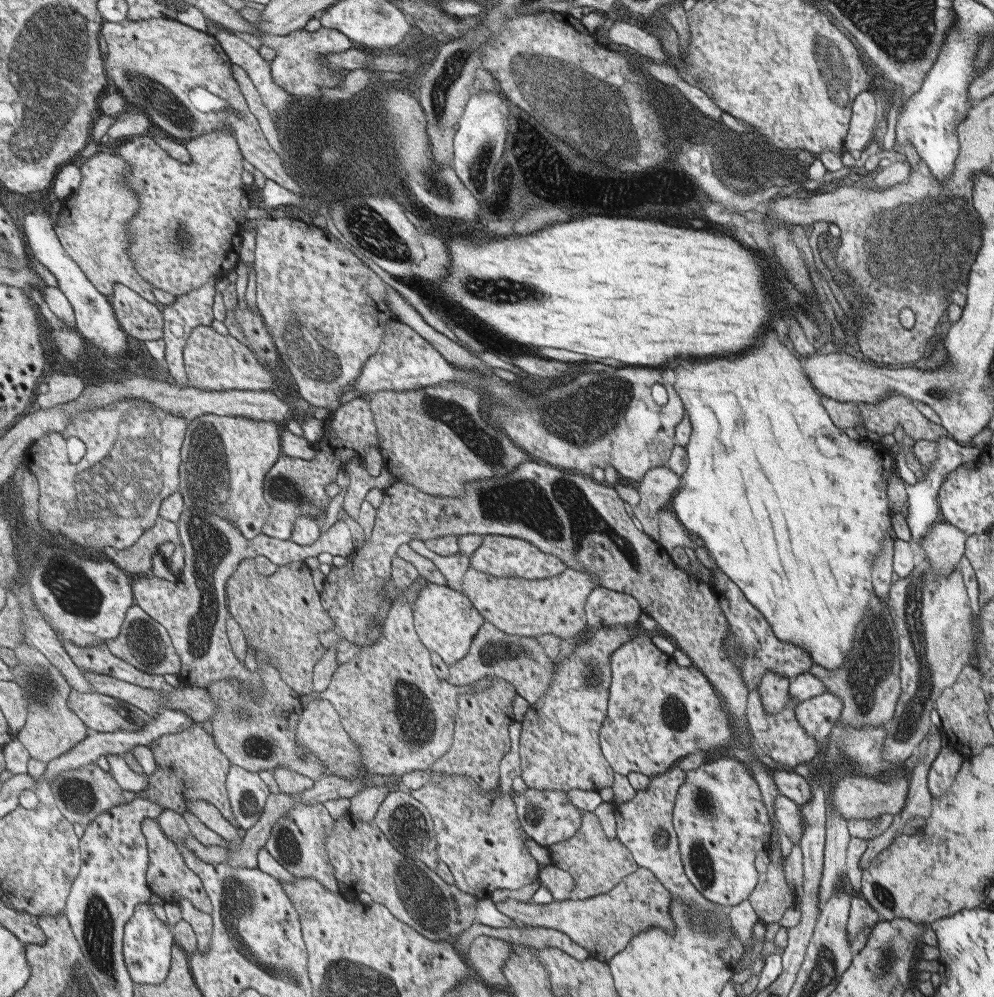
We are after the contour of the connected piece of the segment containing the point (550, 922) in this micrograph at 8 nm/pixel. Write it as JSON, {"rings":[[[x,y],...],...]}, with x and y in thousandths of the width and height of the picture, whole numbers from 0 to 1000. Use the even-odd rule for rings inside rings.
{"rings":[[[643,870],[640,875],[628,880],[614,895],[595,899],[590,903],[575,900],[565,904],[556,903],[547,908],[510,901],[498,906],[498,909],[505,917],[516,923],[523,923],[527,929],[551,930],[570,937],[574,943],[592,954],[593,960],[612,967],[642,936],[658,930],[675,936],[678,931],[673,914],[675,900],[674,894],[669,893],[655,873]]]}

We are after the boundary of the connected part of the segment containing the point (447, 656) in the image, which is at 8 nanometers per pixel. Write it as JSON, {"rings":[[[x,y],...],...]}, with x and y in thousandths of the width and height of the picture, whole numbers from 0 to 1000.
{"rings":[[[431,584],[428,590],[422,594],[416,608],[416,620],[425,644],[434,653],[439,654],[450,667],[458,666],[473,655],[474,648],[480,636],[484,635],[489,623],[488,619],[476,608],[475,602],[471,598],[465,596],[464,593],[451,589],[448,585],[440,587]]]}

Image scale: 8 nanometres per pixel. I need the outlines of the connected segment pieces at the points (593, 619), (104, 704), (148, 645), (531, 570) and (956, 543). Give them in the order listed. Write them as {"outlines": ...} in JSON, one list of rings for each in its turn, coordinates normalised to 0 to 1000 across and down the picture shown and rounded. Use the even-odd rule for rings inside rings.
{"outlines":[[[[604,588],[593,595],[588,612],[592,629],[600,631],[618,626],[641,626],[647,615],[637,598]]],[[[73,691],[69,707],[94,734],[139,734],[156,720],[143,710],[101,694],[80,694]]],[[[139,606],[130,612],[130,618],[121,639],[107,645],[115,656],[137,667],[141,672],[161,677],[182,677],[185,674],[184,660],[178,653],[170,632]]],[[[504,537],[487,539],[485,547],[473,559],[473,569],[501,580],[521,579],[529,582],[557,579],[569,573],[570,570],[565,562],[544,554],[533,544]]],[[[942,524],[924,545],[930,550],[932,560],[945,578],[954,579],[965,570],[966,562],[973,556],[972,537],[955,525]]]]}

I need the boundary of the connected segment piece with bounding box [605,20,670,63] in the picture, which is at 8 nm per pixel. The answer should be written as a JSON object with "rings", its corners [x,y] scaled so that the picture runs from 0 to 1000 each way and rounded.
{"rings":[[[621,20],[617,23],[609,38],[617,45],[631,46],[635,52],[646,56],[646,58],[654,58],[656,62],[674,62],[673,55],[668,52],[664,40],[657,34],[648,32],[642,26]]]}

